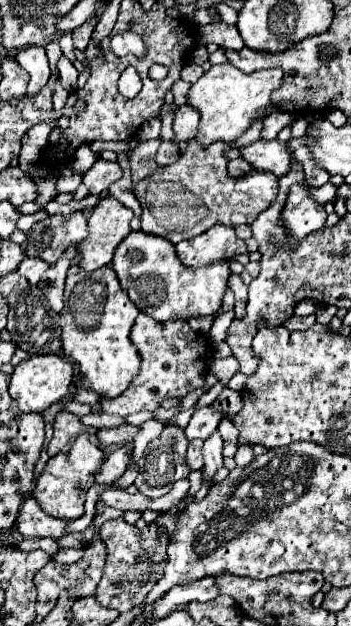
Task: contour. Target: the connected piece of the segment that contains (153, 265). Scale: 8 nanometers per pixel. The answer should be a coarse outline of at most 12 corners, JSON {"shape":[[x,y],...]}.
{"shape":[[132,231],[112,269],[154,321],[214,315],[230,269],[186,269],[170,241]]}

